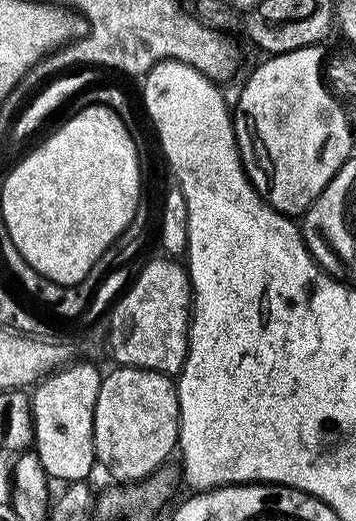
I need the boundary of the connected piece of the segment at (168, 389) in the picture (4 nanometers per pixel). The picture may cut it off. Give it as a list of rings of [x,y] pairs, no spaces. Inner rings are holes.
[[[133,366],[112,368],[100,380],[100,391],[94,408],[94,448],[96,461],[108,469],[108,474],[120,484],[143,482],[159,471],[168,457],[173,457],[180,440],[180,409],[175,381],[167,374],[139,370]]]

